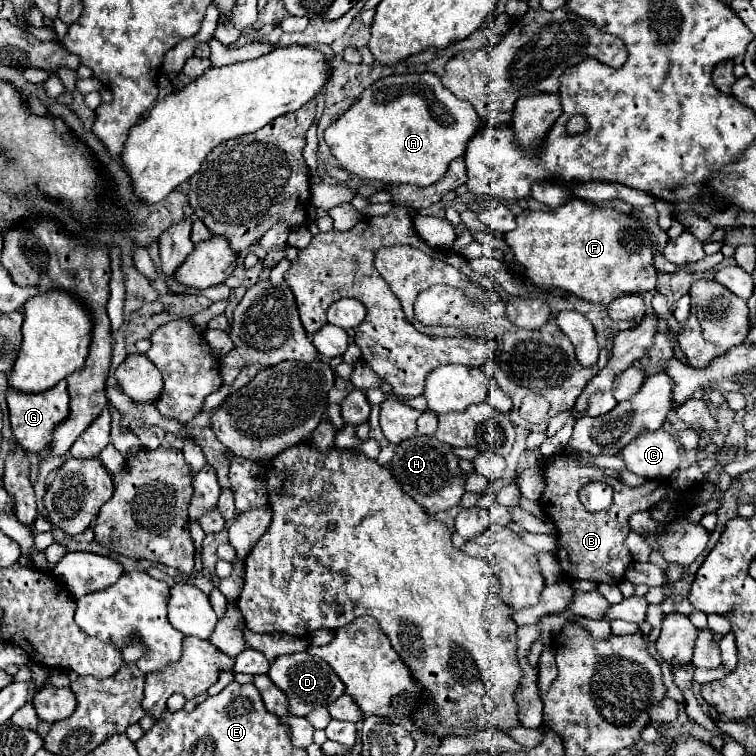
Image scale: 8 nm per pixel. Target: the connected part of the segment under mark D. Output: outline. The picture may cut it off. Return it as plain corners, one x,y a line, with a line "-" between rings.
307,652
285,654
275,658
271,662
269,678
273,680
275,686
279,686
287,694
291,714
295,716
307,716
319,706
329,706
333,700
337,700
343,694
343,682
339,682
339,676
331,670
331,666
327,666
327,662

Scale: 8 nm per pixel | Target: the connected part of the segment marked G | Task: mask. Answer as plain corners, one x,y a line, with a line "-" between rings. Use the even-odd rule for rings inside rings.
61,380
53,388
39,392
39,394
27,394
15,388
7,390
7,406
11,414
11,428
13,436
19,446
27,452
39,452
51,442
51,432
53,428
67,418
69,414
69,394
67,394
67,382

